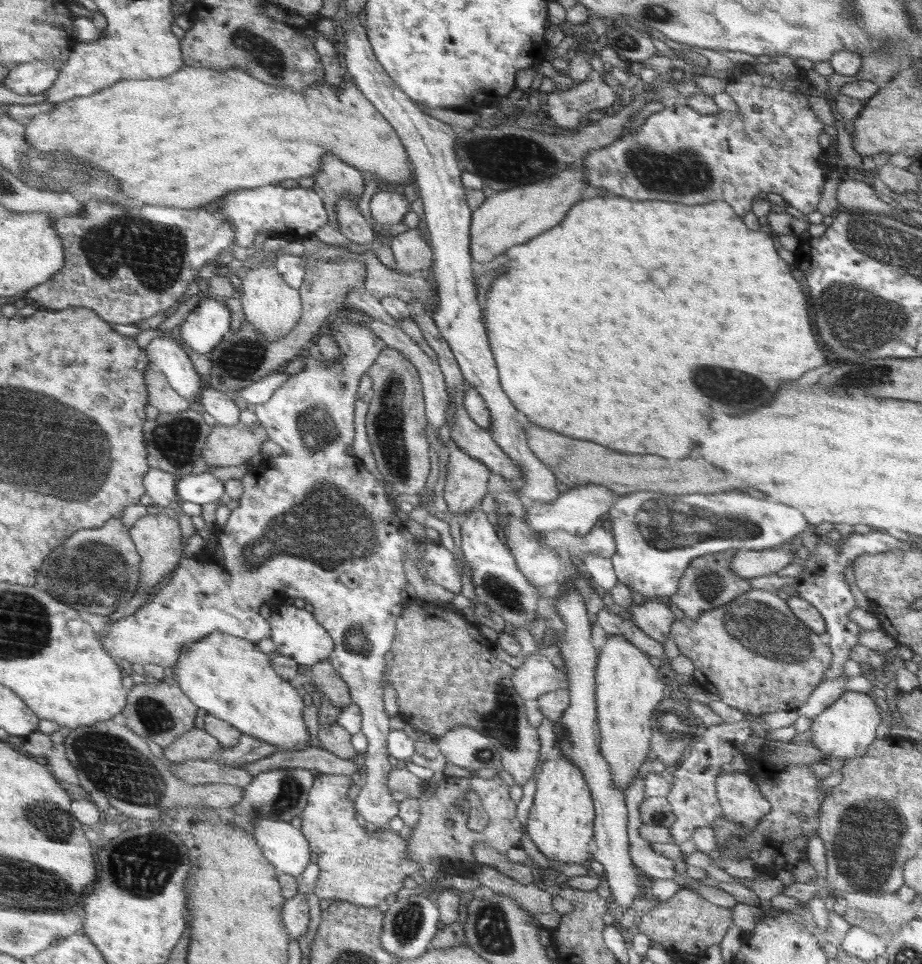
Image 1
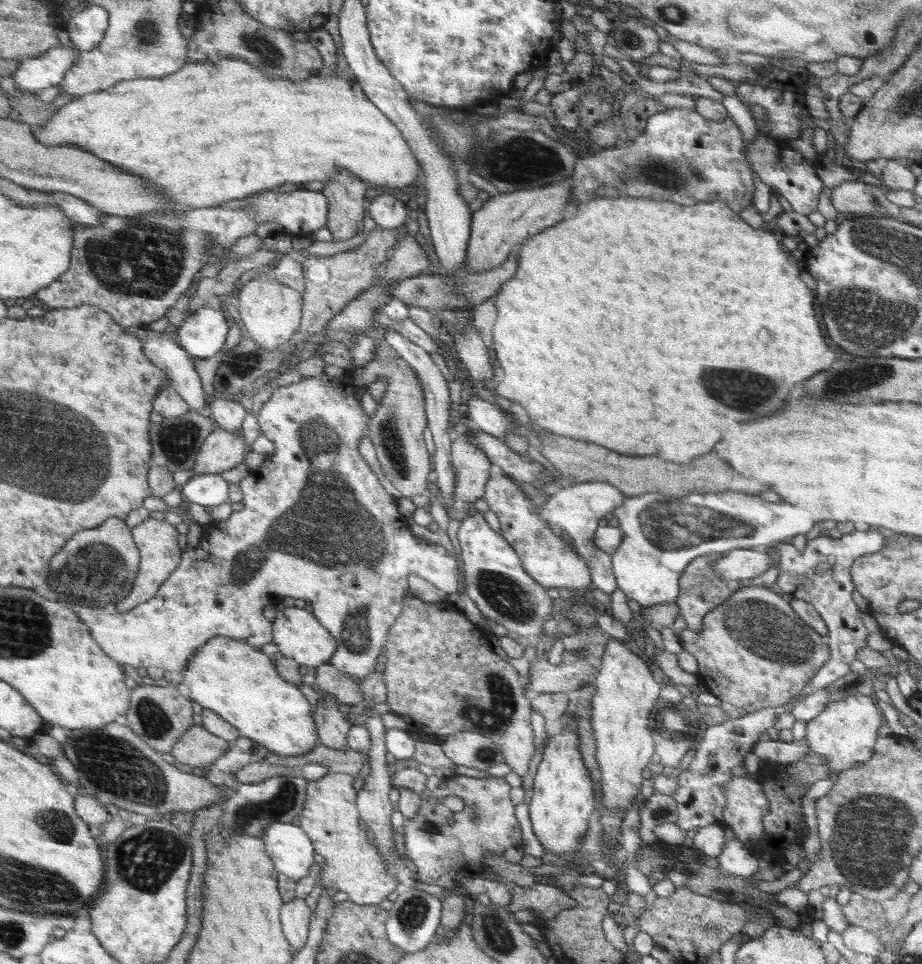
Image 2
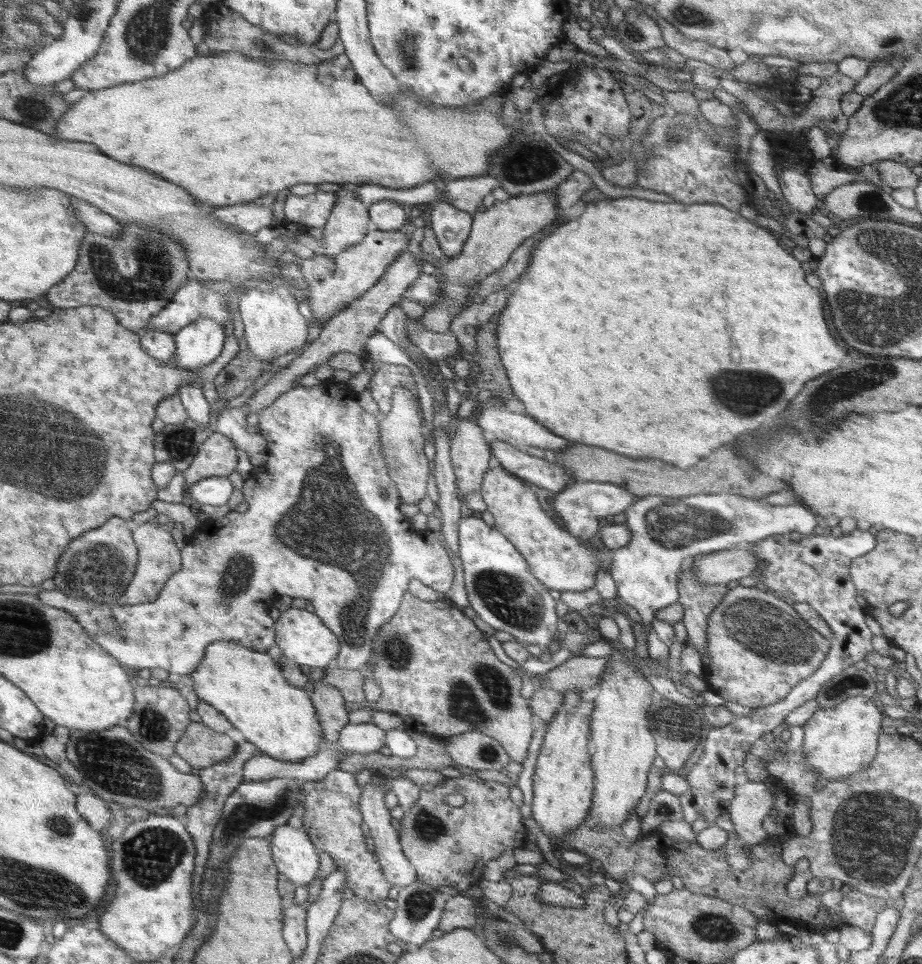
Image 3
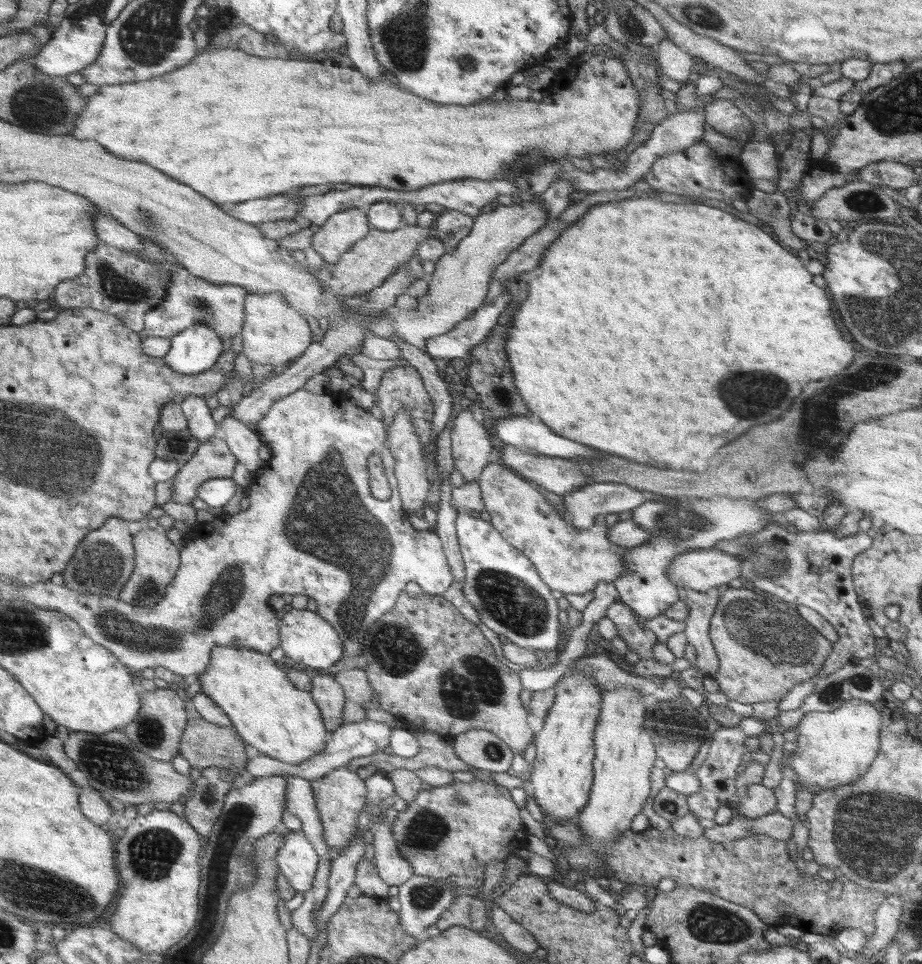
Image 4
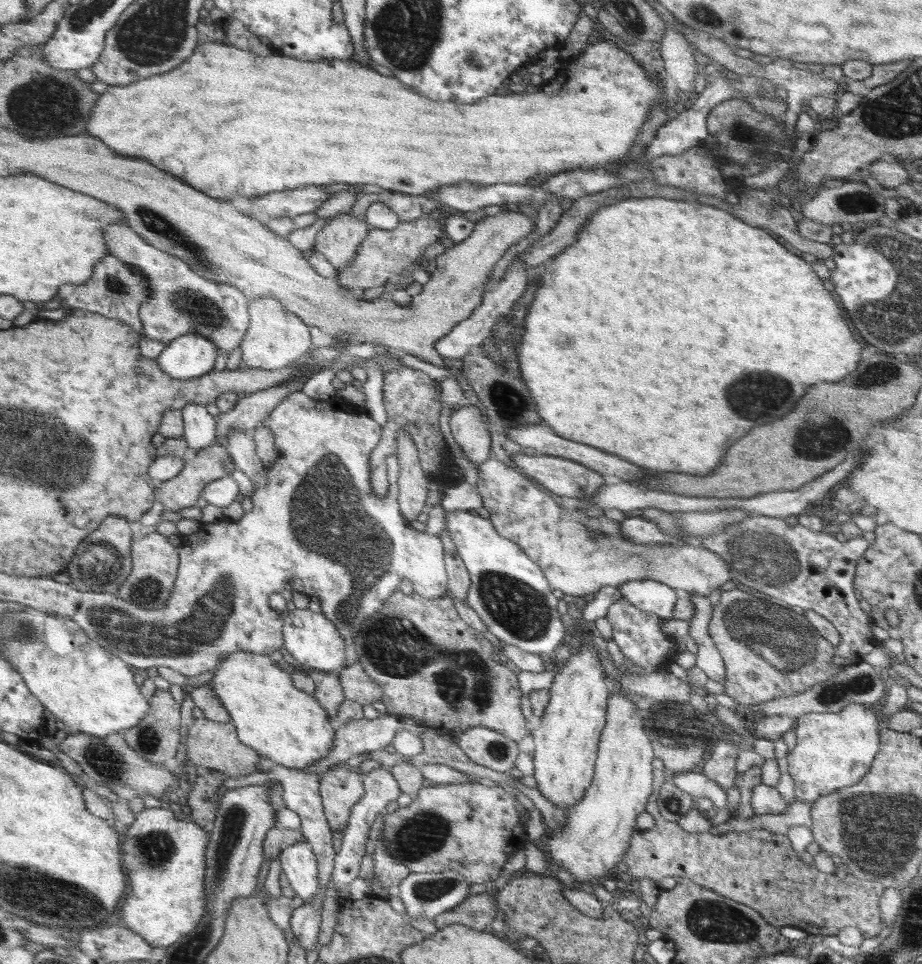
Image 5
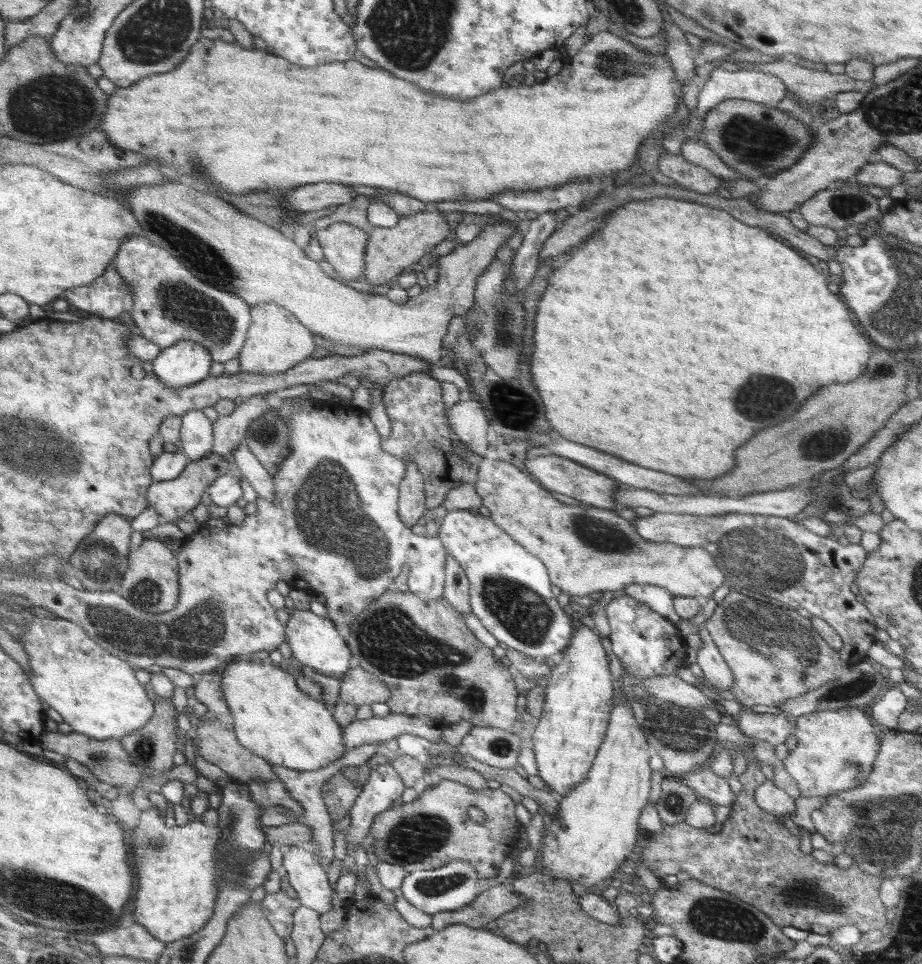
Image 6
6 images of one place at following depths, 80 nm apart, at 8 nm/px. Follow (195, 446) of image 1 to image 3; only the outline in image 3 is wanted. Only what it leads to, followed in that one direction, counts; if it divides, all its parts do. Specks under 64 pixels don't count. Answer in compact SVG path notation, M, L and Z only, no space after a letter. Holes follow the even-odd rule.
M190 419L184 424L164 425L157 432L157 461L171 464L177 472L186 471L199 446L216 430L216 426L212 424L203 428Z

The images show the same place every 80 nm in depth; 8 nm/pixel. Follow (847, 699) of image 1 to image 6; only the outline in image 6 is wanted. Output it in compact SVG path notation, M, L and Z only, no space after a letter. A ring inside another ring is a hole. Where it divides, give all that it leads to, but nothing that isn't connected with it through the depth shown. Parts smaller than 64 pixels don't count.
M864 705L838 710L811 712L793 719L793 734L797 745L783 759L783 766L791 776L801 796L828 796L861 785L873 769L879 753L874 720Z

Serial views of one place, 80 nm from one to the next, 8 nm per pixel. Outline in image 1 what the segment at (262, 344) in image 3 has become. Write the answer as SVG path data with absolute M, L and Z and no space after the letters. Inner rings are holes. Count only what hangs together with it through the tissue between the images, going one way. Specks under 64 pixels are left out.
M259 264L241 274L241 284L239 299L242 303L246 323L254 325L253 329L260 331L266 340L282 340L284 336L289 335L301 318L299 289L292 288L278 274L276 267L268 268Z

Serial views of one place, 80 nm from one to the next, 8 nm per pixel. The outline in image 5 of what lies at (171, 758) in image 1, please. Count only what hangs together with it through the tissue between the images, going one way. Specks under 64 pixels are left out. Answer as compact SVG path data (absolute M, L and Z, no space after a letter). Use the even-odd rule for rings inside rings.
M204 716L190 722L185 743L187 758L198 769L215 769L235 779L257 772L257 762L262 757L249 745L242 744L232 722L214 722Z

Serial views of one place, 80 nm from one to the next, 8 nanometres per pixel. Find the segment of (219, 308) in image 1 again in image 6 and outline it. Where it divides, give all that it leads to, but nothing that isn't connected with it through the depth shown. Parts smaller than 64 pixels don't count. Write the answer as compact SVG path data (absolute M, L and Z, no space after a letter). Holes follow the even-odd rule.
M182 340L174 346L161 350L158 357L151 361L151 364L153 365L154 376L157 376L164 386L186 388L186 386L201 383L208 377L210 362L213 362L213 360L210 359L208 348L204 348L202 344L196 344L192 340Z

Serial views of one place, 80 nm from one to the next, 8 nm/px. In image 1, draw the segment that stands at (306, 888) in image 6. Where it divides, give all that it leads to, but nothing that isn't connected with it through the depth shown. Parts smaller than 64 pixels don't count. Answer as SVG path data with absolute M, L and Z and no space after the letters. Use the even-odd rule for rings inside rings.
M257 816L251 834L257 838L258 846L270 864L279 868L280 873L297 878L311 863L313 850L305 834L290 824L290 821Z

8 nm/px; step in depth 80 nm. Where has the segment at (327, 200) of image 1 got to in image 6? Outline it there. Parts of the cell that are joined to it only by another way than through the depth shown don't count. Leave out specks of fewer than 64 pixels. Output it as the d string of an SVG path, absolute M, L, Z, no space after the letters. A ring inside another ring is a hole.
M337 222L320 229L316 238L338 276L345 280L358 280L365 275L365 248L368 234L350 223Z

